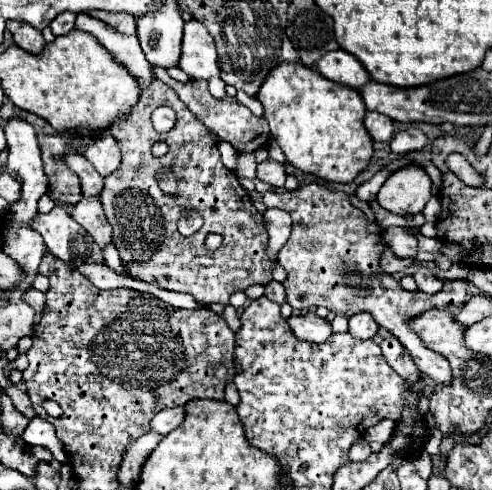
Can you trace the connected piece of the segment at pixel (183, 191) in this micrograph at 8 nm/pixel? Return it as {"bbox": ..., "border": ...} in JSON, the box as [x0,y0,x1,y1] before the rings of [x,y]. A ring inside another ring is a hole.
{"bbox":[100,79,276,307],"border":[[[154,79],[150,89],[142,91],[130,117],[114,125],[110,135],[122,149],[122,163],[118,171],[104,179],[100,201],[112,227],[112,243],[130,277],[158,283],[158,287],[168,291],[188,293],[198,307],[210,307],[212,303],[228,305],[234,291],[246,291],[254,283],[268,285],[272,281],[276,259],[266,253],[268,231],[264,217],[256,211],[236,173],[220,165],[218,147],[204,123],[190,113],[166,83]],[[162,105],[172,107],[178,115],[176,125],[168,133],[158,133],[150,119],[152,111]],[[156,141],[166,141],[170,151],[164,157],[152,157],[150,153]],[[164,167],[172,169],[178,177],[178,197],[166,197],[154,179],[156,171]],[[186,205],[198,209],[204,217],[204,227],[190,237],[180,235],[176,229]],[[210,233],[218,233],[224,239],[216,251],[206,249],[204,241]]]}

